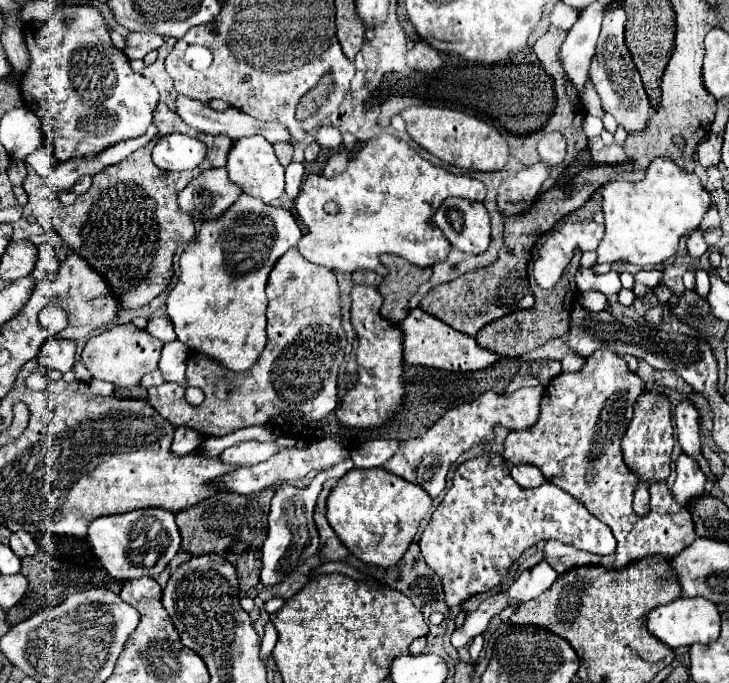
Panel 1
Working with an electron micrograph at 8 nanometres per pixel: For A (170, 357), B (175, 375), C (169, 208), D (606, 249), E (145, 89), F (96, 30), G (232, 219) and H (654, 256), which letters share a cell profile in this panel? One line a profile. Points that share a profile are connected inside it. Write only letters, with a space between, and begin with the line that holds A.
A B
C
D H
E F
G

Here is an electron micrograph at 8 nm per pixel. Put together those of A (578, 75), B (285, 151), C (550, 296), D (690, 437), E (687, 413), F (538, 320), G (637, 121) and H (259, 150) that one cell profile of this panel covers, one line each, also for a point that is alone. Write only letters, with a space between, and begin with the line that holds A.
A
B
C F
D E
G
H

